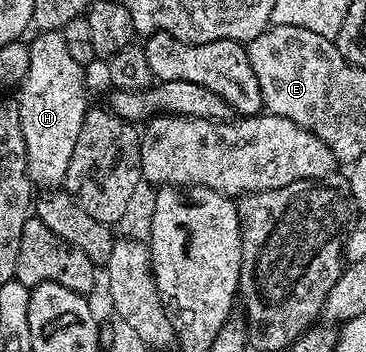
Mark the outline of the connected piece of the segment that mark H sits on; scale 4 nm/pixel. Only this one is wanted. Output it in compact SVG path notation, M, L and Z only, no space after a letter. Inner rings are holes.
M42 31L37 34L35 41L29 42L30 54L28 55L28 75L24 75L22 84L16 93L16 100L20 107L20 127L24 131L24 147L26 148L26 166L30 172L31 182L35 186L46 185L42 187L58 187L65 182L66 172L68 171L68 163L72 159L72 151L76 151L76 139L80 136L80 127L84 123L84 115L88 108L86 102L86 72L87 70L80 63L76 63L76 59L72 59L72 54L68 52L68 46L64 44L61 32L58 31Z

